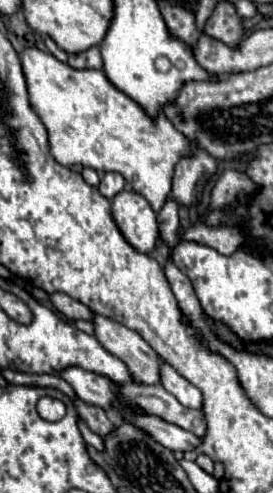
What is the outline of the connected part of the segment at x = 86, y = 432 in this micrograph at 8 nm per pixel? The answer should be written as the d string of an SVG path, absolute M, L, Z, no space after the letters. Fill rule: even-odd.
M79 421L79 431L81 431L81 435L83 435L83 439L85 439L85 443L87 443L87 445L95 447L99 453L105 449L103 439L101 439L97 433L93 433L93 431L87 427L87 423L85 423L85 421Z

